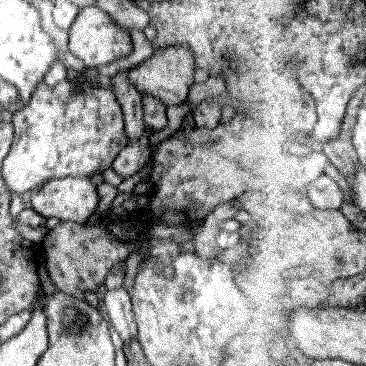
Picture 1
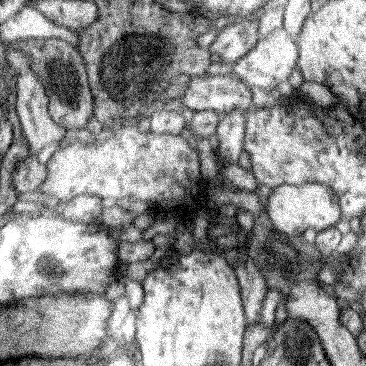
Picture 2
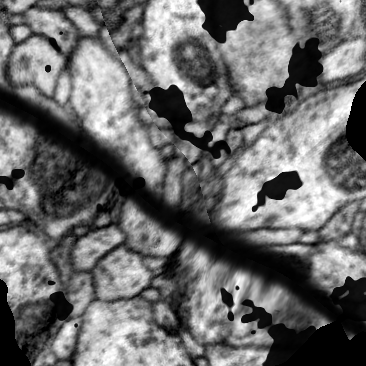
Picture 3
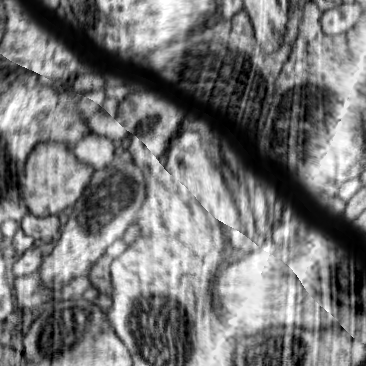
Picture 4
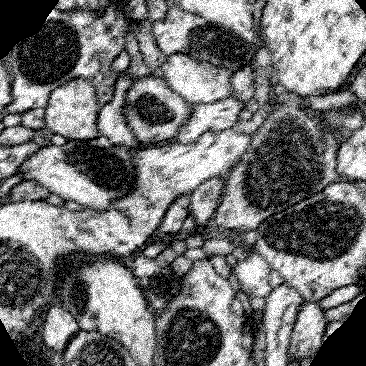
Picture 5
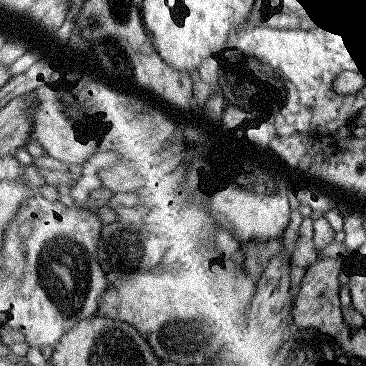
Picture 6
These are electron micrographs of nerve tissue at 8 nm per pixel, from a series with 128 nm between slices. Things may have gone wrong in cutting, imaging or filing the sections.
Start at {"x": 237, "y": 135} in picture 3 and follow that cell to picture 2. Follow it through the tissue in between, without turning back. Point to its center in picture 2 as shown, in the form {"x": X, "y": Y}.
{"x": 131, "y": 252}

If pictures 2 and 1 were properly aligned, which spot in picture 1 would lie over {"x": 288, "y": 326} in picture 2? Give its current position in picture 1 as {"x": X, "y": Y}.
{"x": 81, "y": 316}

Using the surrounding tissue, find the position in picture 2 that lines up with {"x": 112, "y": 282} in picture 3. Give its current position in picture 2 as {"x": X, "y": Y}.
{"x": 266, "y": 65}

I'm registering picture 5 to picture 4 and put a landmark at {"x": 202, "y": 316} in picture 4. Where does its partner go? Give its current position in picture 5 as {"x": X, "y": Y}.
{"x": 60, "y": 297}

